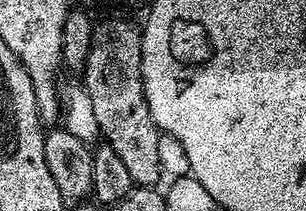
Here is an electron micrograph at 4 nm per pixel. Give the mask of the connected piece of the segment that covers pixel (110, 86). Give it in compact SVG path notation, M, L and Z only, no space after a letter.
M123 21L94 30L92 47L83 70L83 83L91 97L103 141L109 144L127 166L136 186L156 186L161 177L161 134L149 115L141 75L140 30Z

